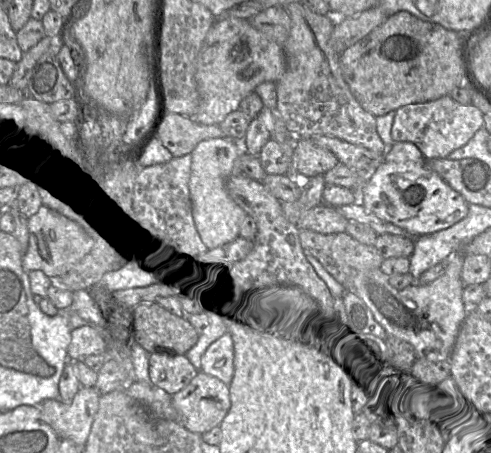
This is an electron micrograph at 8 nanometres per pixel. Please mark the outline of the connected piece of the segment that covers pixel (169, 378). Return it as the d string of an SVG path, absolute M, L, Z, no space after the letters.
M155 352L149 359L151 383L170 395L186 387L198 372L186 355Z

